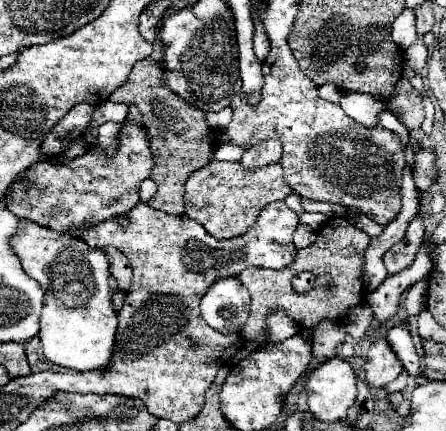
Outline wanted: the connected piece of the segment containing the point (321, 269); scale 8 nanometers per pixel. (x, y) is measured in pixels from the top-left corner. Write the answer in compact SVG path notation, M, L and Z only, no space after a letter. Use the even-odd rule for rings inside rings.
M330 217L316 235L316 241L306 247L298 249L296 261L292 267L274 271L274 269L244 269L238 279L242 285L250 291L252 303L250 303L250 321L246 323L246 329L240 333L244 339L242 343L268 343L268 325L266 319L274 311L284 311L300 329L314 329L320 321L340 321L348 317L350 309L360 305L364 301L364 253L370 245L370 235L366 235L362 229L358 229L354 223L348 221L348 217ZM300 271L312 271L318 277L316 289L300 295L292 289L292 277Z

